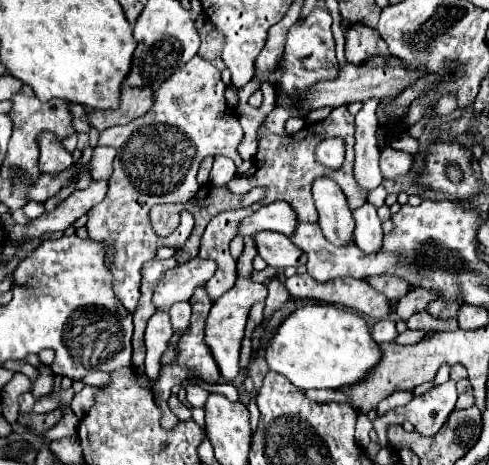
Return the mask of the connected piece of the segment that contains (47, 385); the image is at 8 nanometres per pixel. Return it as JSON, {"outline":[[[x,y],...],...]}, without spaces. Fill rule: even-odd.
{"outline":[[[41,366],[39,368],[39,378],[33,382],[31,386],[31,394],[35,398],[43,398],[43,396],[49,396],[53,392],[53,372],[49,366]]]}

